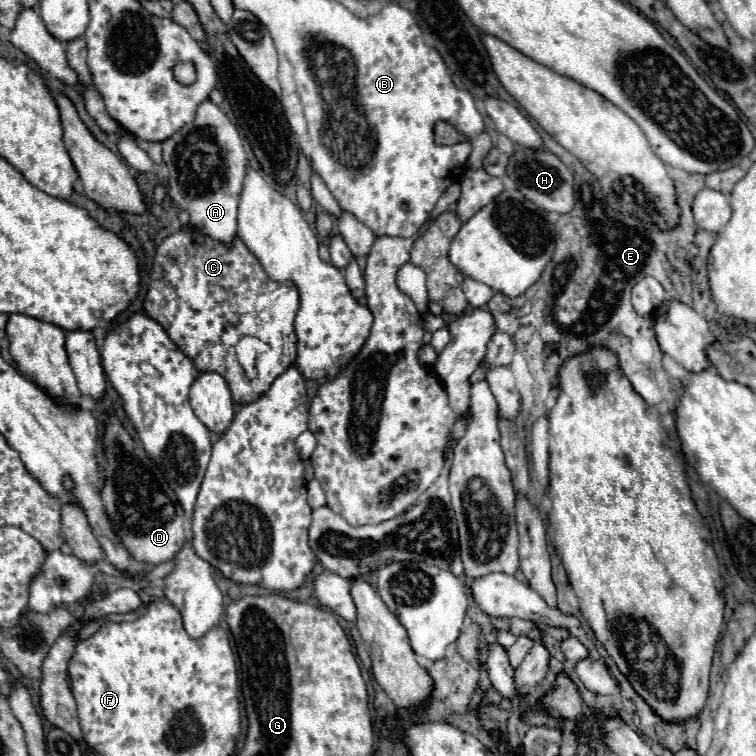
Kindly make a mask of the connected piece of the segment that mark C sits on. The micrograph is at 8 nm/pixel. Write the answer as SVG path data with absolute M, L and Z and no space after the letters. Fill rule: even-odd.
M182 227L160 243L150 279L144 311L166 329L170 339L188 355L196 369L220 373L236 403L246 405L256 401L270 389L272 381L294 363L298 343L294 333L298 289L292 281L286 281L284 285L288 291L278 291L282 285L266 275L260 261L248 251L240 237L230 245L224 245L198 233L194 227ZM262 297L270 297L266 309L260 307ZM246 335L258 337L272 349L270 369L262 369L254 381L244 375L234 351L238 341Z

